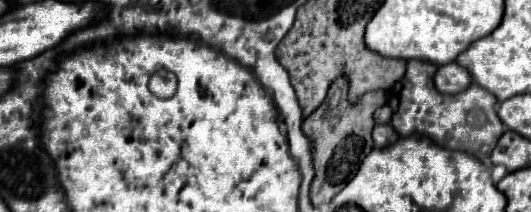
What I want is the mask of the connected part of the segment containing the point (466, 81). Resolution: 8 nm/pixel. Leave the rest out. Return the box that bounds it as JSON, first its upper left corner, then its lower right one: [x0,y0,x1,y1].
[434,62,472,94]

